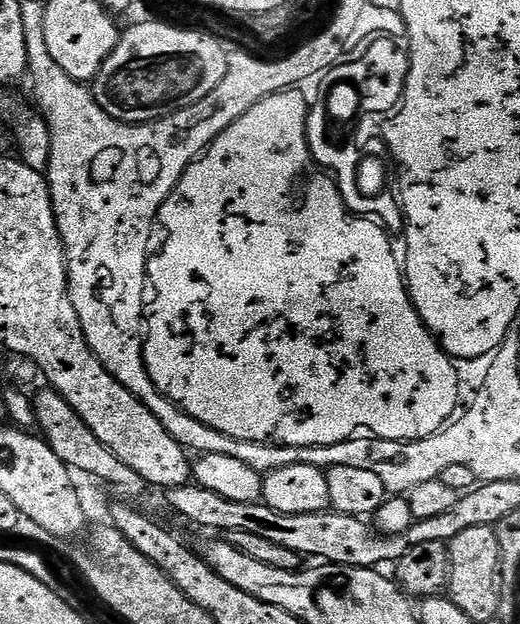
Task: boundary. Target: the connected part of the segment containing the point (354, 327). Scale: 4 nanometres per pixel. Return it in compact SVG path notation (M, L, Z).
M299 95L275 96L272 100L266 100L265 104L250 112L242 123L232 122L228 130L221 132L214 143L194 161L187 166L184 174L180 178L178 185L172 190L172 194L162 204L160 213L160 228L166 231L166 241L162 244L162 249L155 251L148 261L148 288L152 293L152 299L148 304L148 315L144 320L144 347L142 353L146 359L146 369L160 394L164 394L180 410L184 410L192 418L204 422L212 430L220 430L220 434L228 434L228 438L236 438L244 442L260 442L261 444L275 444L276 446L332 446L333 444L342 444L345 440L352 440L358 437L369 438L375 436L381 440L402 440L407 436L424 436L430 434L438 424L450 414L454 402L456 402L456 376L454 370L450 368L448 360L439 352L435 344L430 340L428 330L422 332L422 376L414 376L410 368L374 368L374 360L382 360L382 356L392 355L394 360L398 360L398 352L402 352L402 360L406 364L414 364L410 356L418 356L418 328L425 328L416 306L412 302L410 292L406 288L405 271L401 259L396 256L394 244L390 240L391 233L375 219L370 224L362 224L362 216L358 220L353 220L342 211L338 196L335 195L334 188L326 183L321 176L314 176L314 168L310 168L310 160L306 160L306 140L302 140L302 100Z

